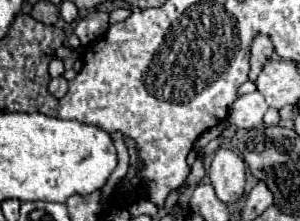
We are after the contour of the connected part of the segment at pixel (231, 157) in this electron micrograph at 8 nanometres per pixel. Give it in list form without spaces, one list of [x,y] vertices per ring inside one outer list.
[[[219,148],[209,168],[211,184],[217,192],[217,198],[225,204],[235,204],[245,194],[245,162],[243,158],[229,150]]]

